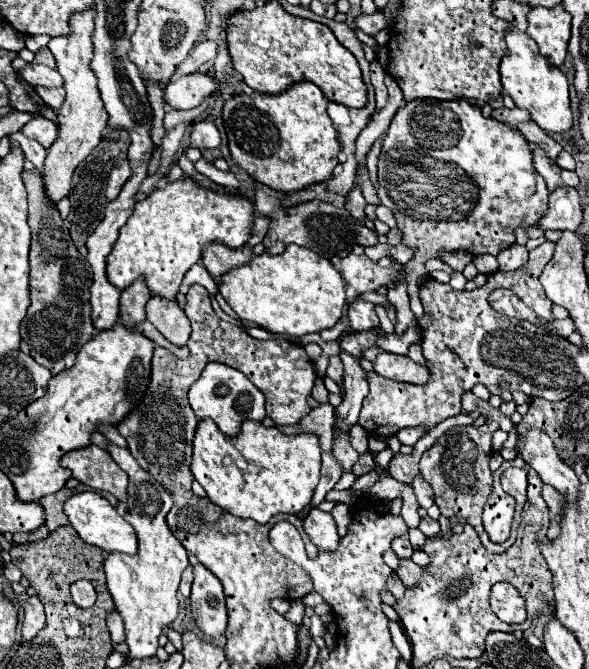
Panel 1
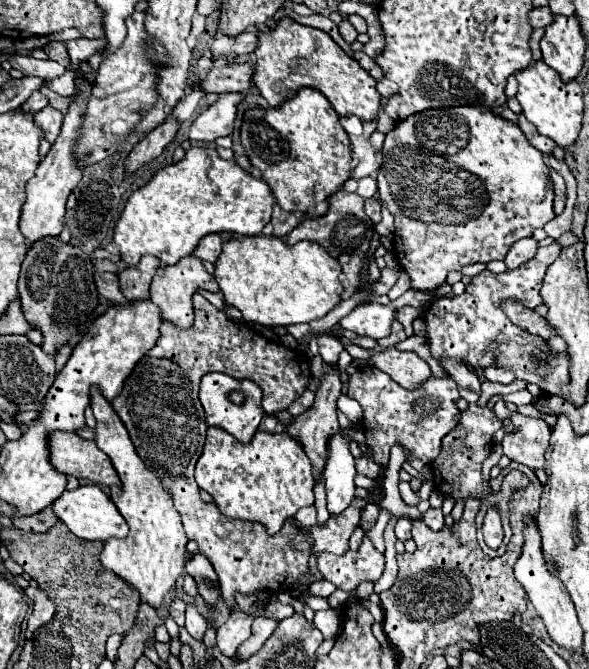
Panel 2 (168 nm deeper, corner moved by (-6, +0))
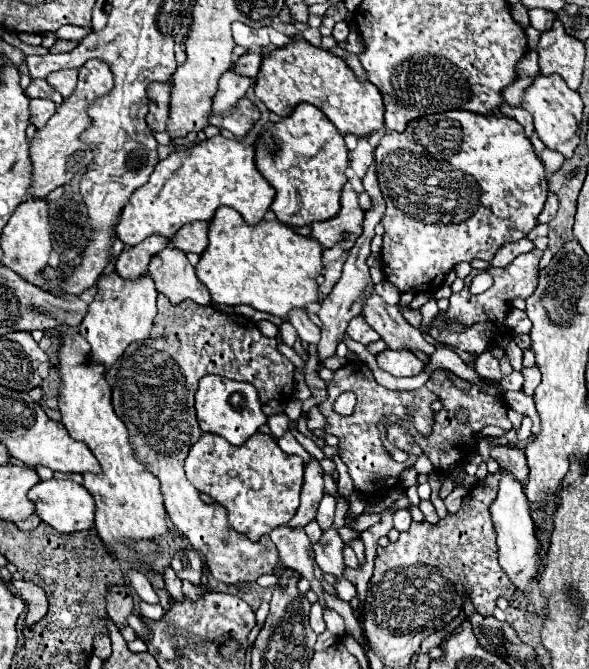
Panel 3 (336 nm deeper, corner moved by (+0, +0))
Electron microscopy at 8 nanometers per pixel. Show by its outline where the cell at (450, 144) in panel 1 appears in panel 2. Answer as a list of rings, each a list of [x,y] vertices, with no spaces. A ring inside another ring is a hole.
[[[454,106],[454,108],[430,108],[418,114],[408,116],[406,120],[398,122],[398,128],[386,134],[384,148],[382,148],[382,168],[378,174],[378,194],[382,202],[388,206],[388,210],[394,216],[394,252],[398,256],[400,266],[408,272],[410,276],[410,286],[414,290],[422,292],[434,292],[440,284],[446,282],[448,272],[452,270],[462,270],[462,266],[474,264],[474,262],[490,262],[490,260],[504,260],[512,244],[518,240],[532,236],[536,228],[544,228],[546,222],[550,222],[556,214],[552,210],[552,182],[550,182],[550,168],[544,164],[542,154],[528,142],[524,132],[514,124],[508,122],[496,114],[492,114],[488,108],[482,106]]]

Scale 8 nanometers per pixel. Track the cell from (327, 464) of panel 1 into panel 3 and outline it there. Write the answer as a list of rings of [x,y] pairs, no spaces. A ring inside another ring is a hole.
[[[280,526],[276,530],[272,530],[270,534],[270,540],[276,544],[276,550],[278,550],[278,556],[282,560],[284,566],[288,568],[296,568],[302,576],[310,576],[312,580],[312,590],[318,594],[318,602],[322,606],[324,604],[324,598],[322,598],[322,584],[314,578],[314,572],[312,572],[312,560],[308,556],[308,548],[310,548],[310,540],[306,536],[306,532],[302,528],[298,530],[292,530],[288,526]]]

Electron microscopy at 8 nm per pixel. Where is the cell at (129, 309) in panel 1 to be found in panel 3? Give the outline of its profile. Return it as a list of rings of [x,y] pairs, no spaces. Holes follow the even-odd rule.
[[[156,234],[156,236],[148,236],[148,240],[132,246],[132,248],[124,248],[122,254],[116,258],[116,270],[122,278],[136,278],[142,276],[148,268],[150,258],[164,250],[168,246],[168,238]]]

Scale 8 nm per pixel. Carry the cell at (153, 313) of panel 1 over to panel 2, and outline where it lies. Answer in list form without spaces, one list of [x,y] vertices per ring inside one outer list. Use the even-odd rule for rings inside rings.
[[[186,256],[186,260],[180,260],[178,264],[174,264],[174,268],[162,268],[160,266],[156,270],[156,276],[150,284],[150,300],[160,308],[160,316],[164,322],[170,322],[180,330],[188,330],[194,324],[192,294],[198,288],[204,288],[208,292],[218,292],[218,284],[206,272],[204,264],[196,256]]]

